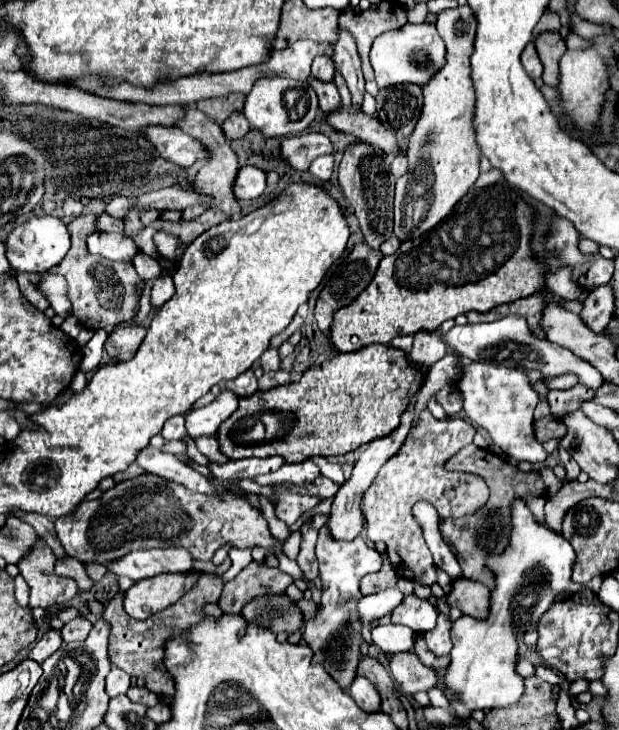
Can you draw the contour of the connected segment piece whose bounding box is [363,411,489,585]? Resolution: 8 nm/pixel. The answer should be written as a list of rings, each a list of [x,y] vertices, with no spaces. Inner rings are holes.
[[[429,411],[419,415],[417,427],[407,435],[403,447],[379,469],[371,487],[363,493],[363,511],[367,519],[367,537],[371,541],[385,541],[391,565],[401,577],[433,585],[437,581],[433,569],[433,557],[423,541],[419,523],[411,515],[411,505],[419,499],[431,501],[439,517],[463,517],[473,515],[487,503],[489,489],[481,477],[467,477],[465,473],[445,471],[445,461],[455,455],[461,447],[473,441],[475,427],[461,419],[451,417],[447,421],[435,419]],[[391,473],[391,475],[387,475]],[[401,473],[401,475],[395,475]],[[403,563],[409,573],[403,573]]]

